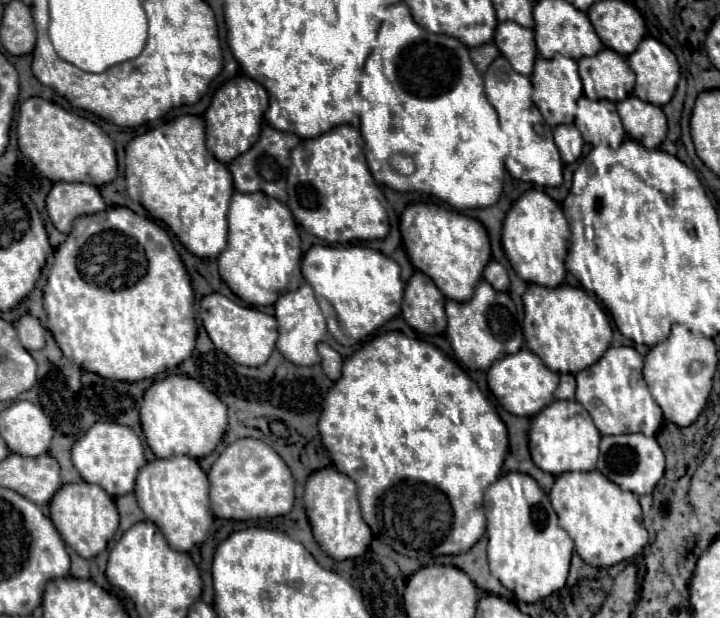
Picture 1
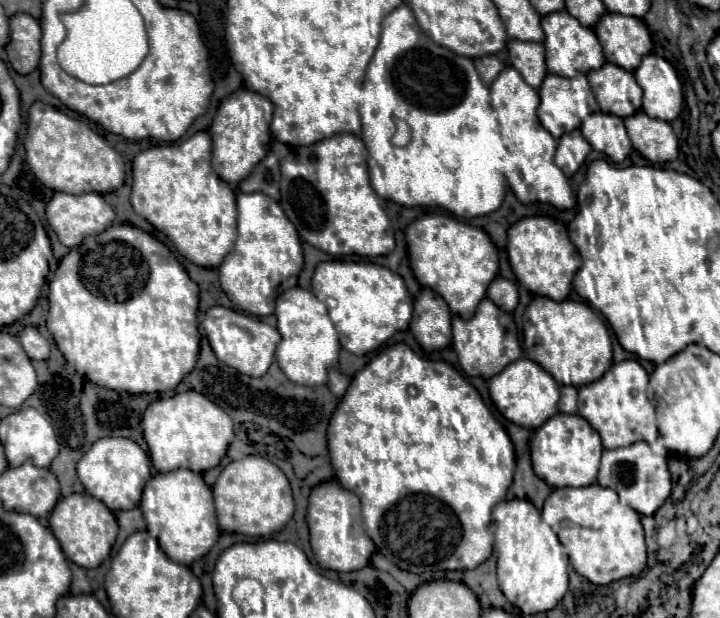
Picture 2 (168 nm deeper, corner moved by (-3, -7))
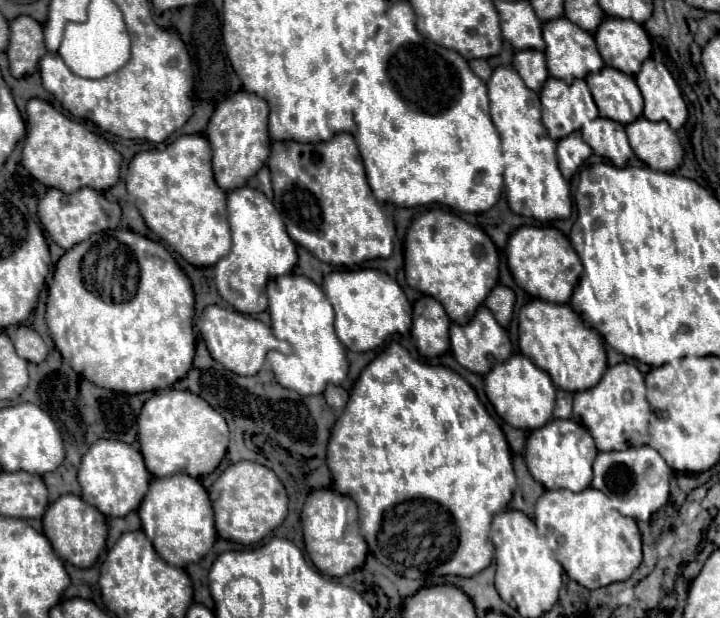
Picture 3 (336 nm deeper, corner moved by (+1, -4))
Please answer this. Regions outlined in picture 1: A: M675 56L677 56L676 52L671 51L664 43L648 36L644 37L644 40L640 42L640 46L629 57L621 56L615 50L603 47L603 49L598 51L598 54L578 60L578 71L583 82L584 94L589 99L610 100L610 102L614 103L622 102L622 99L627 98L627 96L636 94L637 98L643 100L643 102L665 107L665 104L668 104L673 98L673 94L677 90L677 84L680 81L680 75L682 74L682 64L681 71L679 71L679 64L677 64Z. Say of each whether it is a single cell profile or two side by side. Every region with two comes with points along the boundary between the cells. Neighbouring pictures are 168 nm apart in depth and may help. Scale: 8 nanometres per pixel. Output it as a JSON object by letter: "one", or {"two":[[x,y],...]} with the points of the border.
{"A":{"two":[[626,57],[635,78],[633,93]]}}

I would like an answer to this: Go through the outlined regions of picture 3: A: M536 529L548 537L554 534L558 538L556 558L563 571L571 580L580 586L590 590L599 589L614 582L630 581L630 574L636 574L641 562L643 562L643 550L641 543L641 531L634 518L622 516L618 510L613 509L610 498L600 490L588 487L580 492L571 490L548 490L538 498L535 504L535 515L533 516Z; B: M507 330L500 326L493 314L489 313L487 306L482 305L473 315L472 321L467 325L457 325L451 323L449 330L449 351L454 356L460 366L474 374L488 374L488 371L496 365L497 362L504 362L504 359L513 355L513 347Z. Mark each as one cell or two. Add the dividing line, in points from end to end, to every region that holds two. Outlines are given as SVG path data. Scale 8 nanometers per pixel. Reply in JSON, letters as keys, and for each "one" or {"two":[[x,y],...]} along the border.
{"A":"one","B":"one"}

